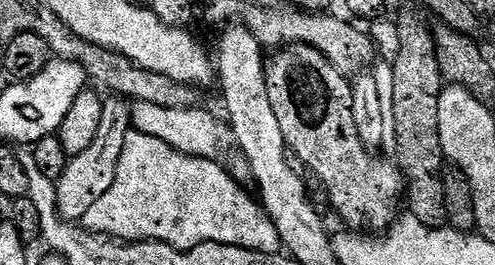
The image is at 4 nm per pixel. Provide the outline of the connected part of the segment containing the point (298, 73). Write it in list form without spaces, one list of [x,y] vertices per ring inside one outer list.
[[[287,44],[277,54],[269,57],[266,66],[266,81],[268,82],[268,98],[272,102],[272,110],[276,114],[276,118],[280,121],[280,130],[286,139],[287,149],[296,157],[299,165],[307,164],[312,171],[318,175],[320,183],[326,187],[326,196],[330,199],[330,204],[334,207],[334,212],[343,220],[345,227],[350,230],[365,230],[370,234],[382,234],[386,229],[398,219],[400,209],[404,204],[404,181],[402,178],[402,170],[398,167],[393,159],[381,160],[378,154],[367,148],[366,144],[360,138],[359,131],[356,130],[356,118],[352,118],[352,94],[354,93],[351,81],[340,70],[336,70],[336,66],[332,66],[332,62],[328,62],[328,58],[324,54],[320,54],[320,50],[316,50],[307,44]]]

